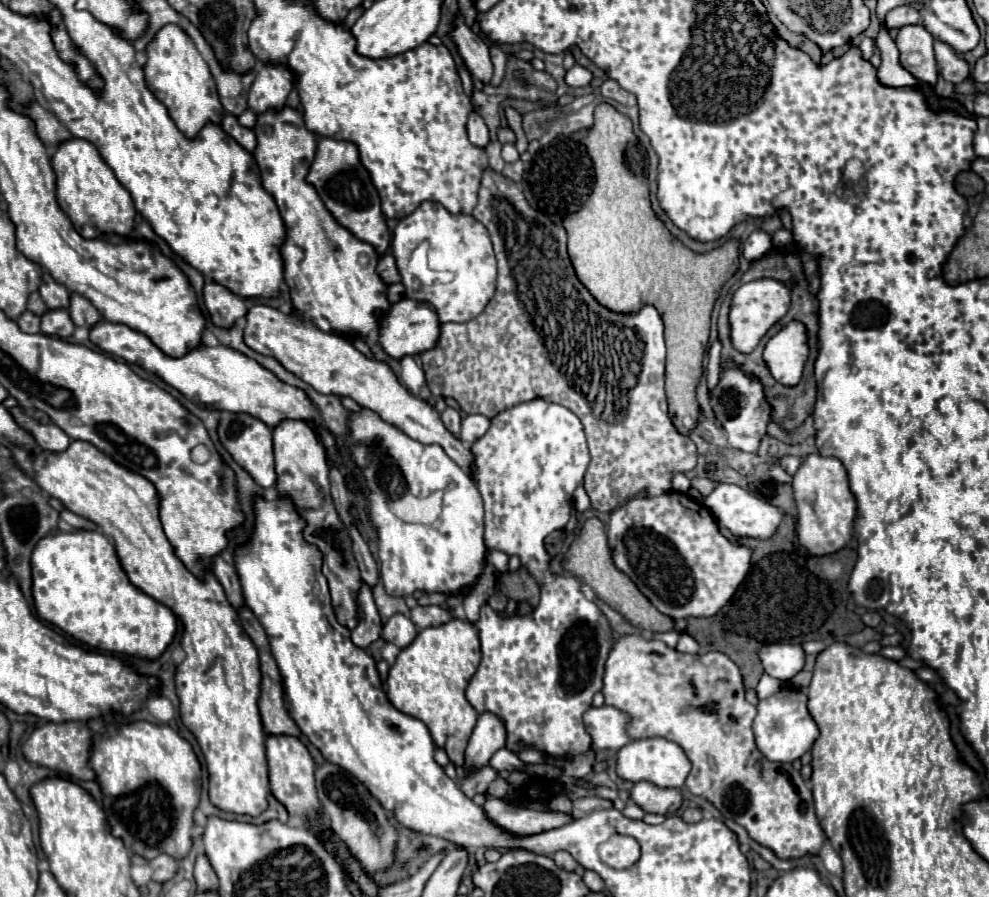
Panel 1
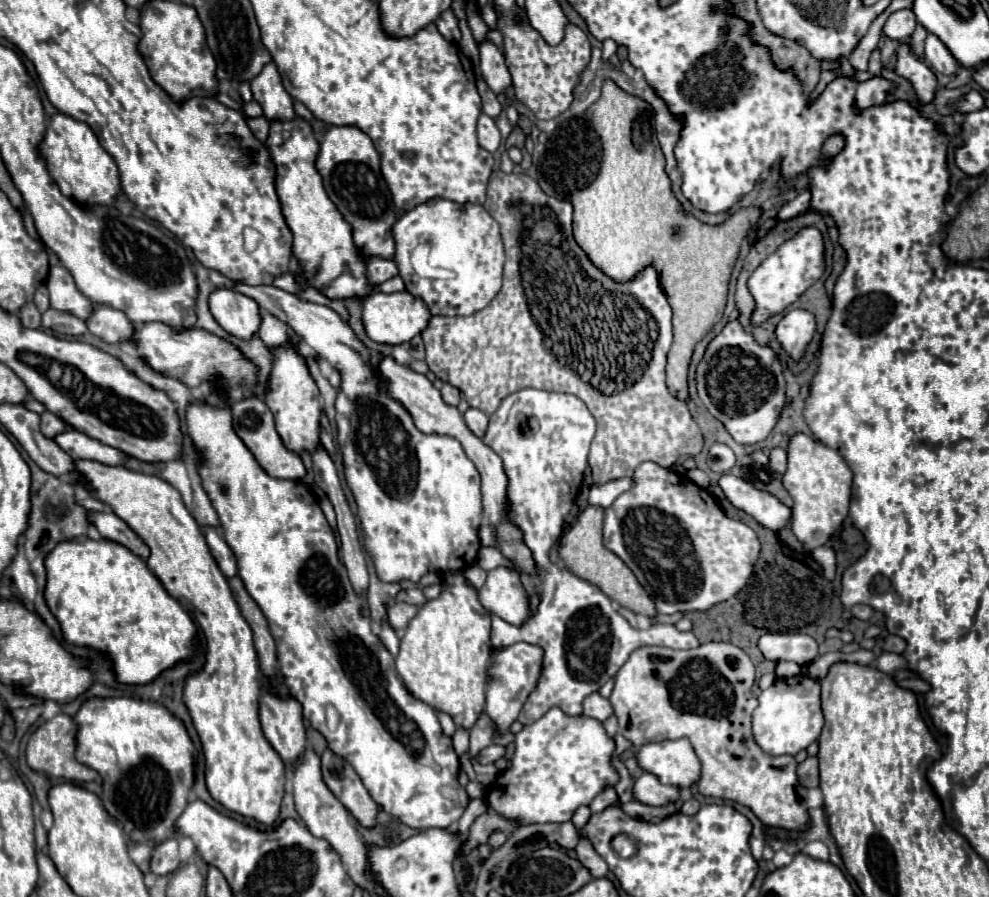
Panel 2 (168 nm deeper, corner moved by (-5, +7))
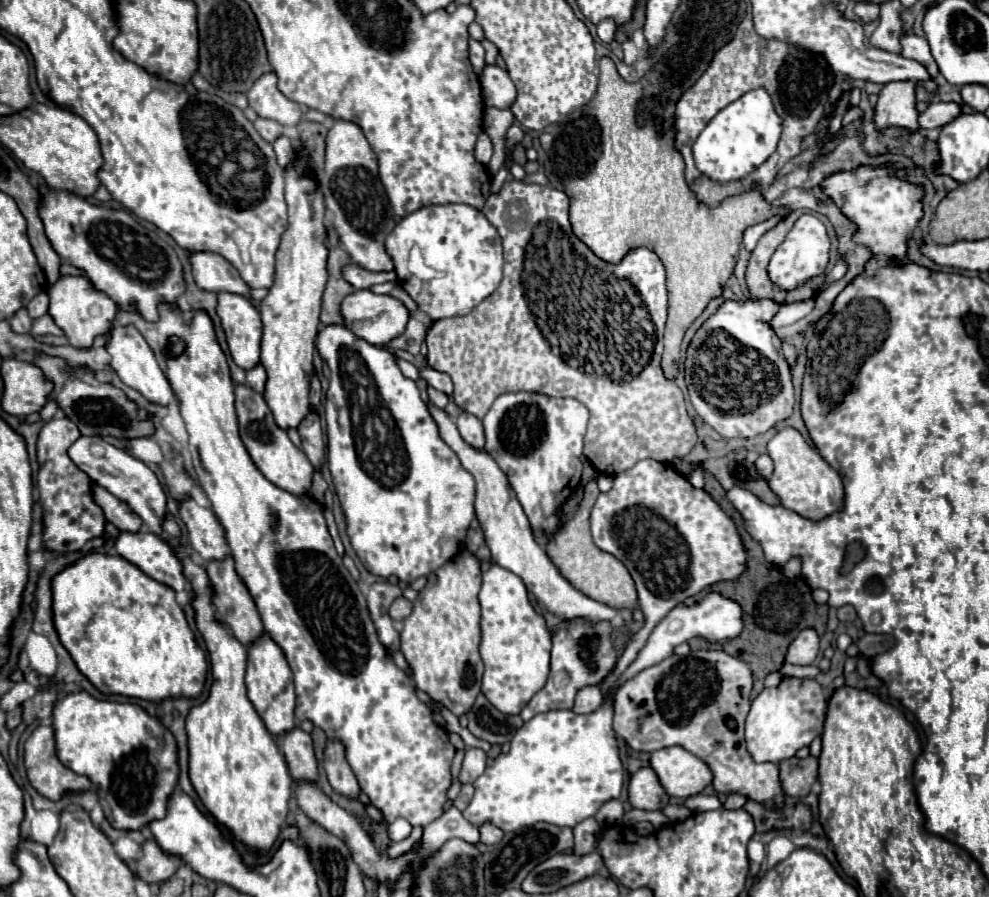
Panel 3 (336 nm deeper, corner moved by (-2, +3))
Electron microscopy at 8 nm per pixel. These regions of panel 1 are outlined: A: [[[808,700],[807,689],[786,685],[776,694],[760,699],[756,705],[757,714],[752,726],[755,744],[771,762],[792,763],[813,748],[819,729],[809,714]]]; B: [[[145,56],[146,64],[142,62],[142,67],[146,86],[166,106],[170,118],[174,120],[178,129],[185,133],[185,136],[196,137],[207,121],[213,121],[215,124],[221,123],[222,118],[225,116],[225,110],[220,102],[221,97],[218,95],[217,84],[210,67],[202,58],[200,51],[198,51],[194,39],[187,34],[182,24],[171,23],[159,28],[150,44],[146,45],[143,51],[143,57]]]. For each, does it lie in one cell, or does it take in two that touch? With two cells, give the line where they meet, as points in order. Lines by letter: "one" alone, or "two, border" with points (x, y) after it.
A: one
B: one

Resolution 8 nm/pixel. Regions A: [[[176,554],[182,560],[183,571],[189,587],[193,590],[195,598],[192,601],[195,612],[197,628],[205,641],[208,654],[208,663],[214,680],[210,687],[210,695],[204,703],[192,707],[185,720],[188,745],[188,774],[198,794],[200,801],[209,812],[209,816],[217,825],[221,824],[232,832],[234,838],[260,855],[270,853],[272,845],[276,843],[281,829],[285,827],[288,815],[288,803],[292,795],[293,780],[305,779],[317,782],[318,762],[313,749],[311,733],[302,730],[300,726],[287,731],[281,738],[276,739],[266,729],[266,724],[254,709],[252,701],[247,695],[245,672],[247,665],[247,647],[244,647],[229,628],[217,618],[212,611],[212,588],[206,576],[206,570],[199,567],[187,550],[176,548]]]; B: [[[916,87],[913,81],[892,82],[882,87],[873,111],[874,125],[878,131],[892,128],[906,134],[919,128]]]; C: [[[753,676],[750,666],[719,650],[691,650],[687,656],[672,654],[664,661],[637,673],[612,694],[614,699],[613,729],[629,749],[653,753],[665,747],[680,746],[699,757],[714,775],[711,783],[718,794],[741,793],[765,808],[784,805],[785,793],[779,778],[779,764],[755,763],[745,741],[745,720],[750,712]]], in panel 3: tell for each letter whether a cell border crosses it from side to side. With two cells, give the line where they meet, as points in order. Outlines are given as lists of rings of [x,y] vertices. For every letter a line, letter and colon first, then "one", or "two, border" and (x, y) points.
A: two, border (278, 739), (279, 749), (283, 754), (288, 772), (293, 779)
B: one
C: one

